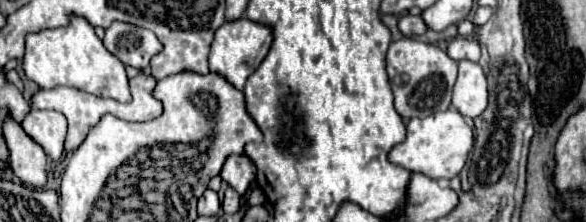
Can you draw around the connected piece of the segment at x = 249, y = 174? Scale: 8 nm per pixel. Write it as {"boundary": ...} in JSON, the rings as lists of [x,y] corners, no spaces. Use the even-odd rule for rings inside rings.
{"boundary":[[[232,155],[226,159],[220,175],[230,187],[234,187],[240,195],[244,195],[250,187],[250,181],[256,177],[256,169],[246,155]]]}

